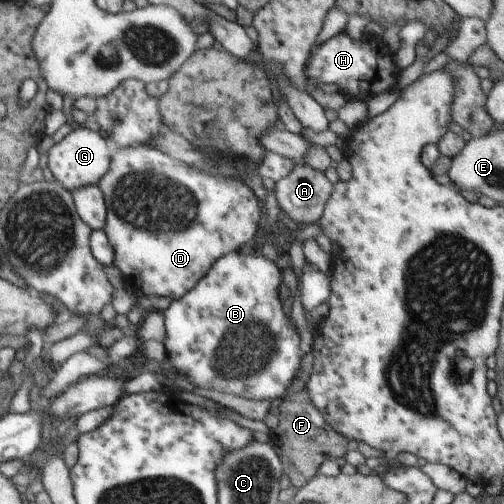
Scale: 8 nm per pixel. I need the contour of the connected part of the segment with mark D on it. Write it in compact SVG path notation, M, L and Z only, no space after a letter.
M138 146L117 150L111 160L110 171L98 182L106 204L105 234L114 250L113 266L122 272L127 287L140 295L178 299L214 267L218 258L234 253L244 242L253 242L260 208L252 190L235 178L212 176L196 169L192 164L172 159L159 149Z

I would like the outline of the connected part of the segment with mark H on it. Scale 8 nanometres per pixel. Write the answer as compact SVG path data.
M338 34L328 38L326 42L312 48L306 66L307 80L322 82L328 89L342 92L351 99L367 101L372 96L398 89L396 82L401 70L398 70L394 62L393 54L388 50L386 42L376 38L363 37L352 40L350 36Z

